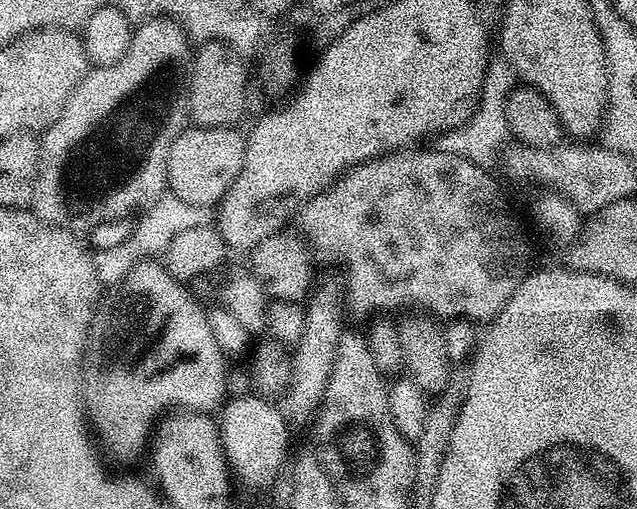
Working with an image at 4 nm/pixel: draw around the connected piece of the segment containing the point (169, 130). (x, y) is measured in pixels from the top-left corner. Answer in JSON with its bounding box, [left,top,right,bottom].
[31,17,189,231]

